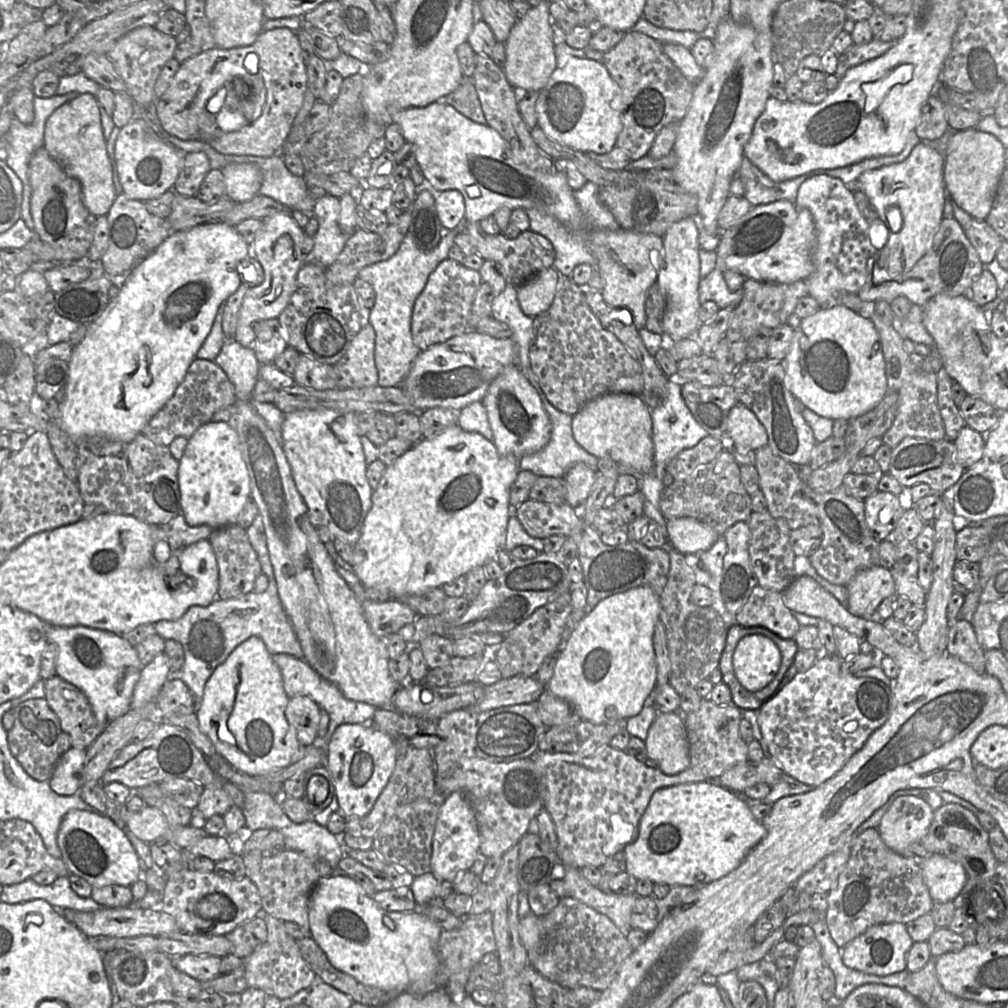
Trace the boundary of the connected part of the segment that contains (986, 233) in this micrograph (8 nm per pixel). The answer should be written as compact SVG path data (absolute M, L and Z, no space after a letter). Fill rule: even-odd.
M972 218L969 227L964 232L983 265L987 265L995 259L1003 239L986 220Z

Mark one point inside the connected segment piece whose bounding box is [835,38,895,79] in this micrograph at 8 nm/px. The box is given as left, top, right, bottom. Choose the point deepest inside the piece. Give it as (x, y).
(856, 54)

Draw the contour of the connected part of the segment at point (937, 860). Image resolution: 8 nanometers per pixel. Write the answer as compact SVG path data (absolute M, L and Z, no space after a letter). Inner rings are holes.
M936 853L918 863L934 902L953 901L962 891L967 874L960 863Z

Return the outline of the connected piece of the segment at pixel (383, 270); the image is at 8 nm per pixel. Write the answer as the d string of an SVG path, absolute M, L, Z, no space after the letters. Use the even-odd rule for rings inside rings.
M465 224L445 231L438 245L430 251L420 250L407 233L397 252L385 261L364 267L358 274L375 291L375 303L370 310L369 323L375 331L374 361L378 372L380 387L401 387L407 378L411 366L420 353L415 346L411 333L411 317L415 300L423 291L429 275L448 258L454 238L459 232L465 232Z

